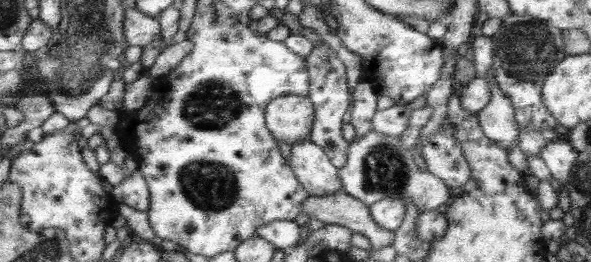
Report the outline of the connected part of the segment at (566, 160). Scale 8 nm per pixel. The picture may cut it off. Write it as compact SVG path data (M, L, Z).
M559 140L543 146L538 158L541 158L548 172L561 185L561 188L567 188L567 177L573 166L575 154L567 140Z

